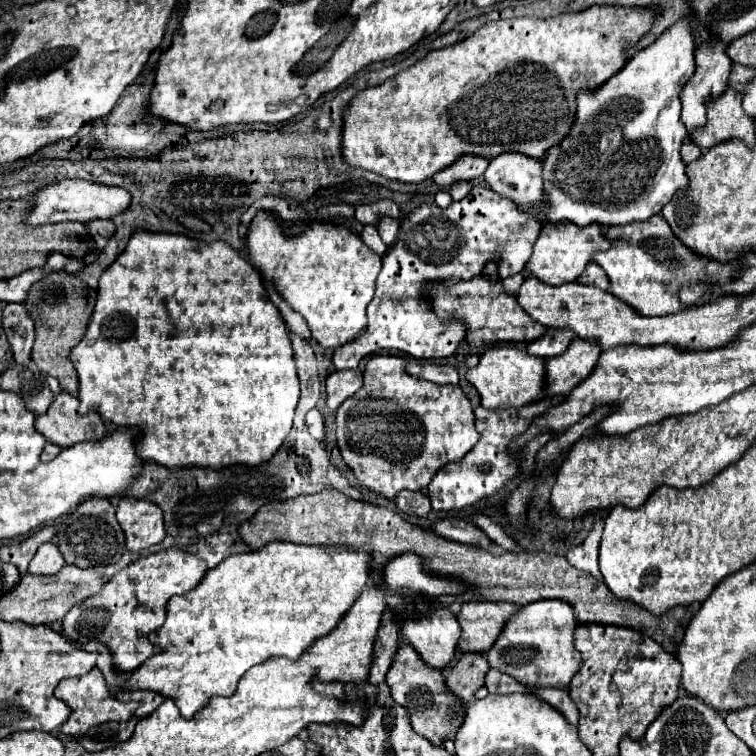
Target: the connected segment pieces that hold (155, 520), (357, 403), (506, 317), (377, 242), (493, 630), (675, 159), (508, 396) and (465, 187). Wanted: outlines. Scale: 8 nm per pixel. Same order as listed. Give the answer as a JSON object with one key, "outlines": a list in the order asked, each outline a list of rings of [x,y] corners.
{"outlines":[[[[124,496],[118,500],[116,516],[126,534],[128,550],[138,552],[164,540],[162,510],[156,504]]],[[[396,354],[370,356],[362,374],[362,390],[338,406],[336,438],[342,460],[364,488],[388,500],[394,500],[400,490],[422,490],[430,484],[438,470],[450,462],[462,460],[464,454],[470,452],[480,440],[480,434],[474,428],[472,404],[460,386],[438,386],[424,378],[410,376],[406,374],[406,358]]],[[[474,276],[468,282],[458,282],[456,286],[444,290],[442,286],[436,286],[436,282],[432,282],[432,286],[428,286],[428,298],[432,298],[432,310],[436,310],[436,314],[440,314],[440,318],[448,318],[448,314],[456,314],[456,318],[460,318],[460,322],[464,322],[466,326],[466,342],[472,346],[480,346],[482,342],[492,344],[492,342],[520,342],[520,344],[530,344],[536,338],[540,338],[546,328],[528,318],[528,314],[524,314],[524,310],[520,310],[520,304],[516,302],[516,294],[508,294],[500,282],[496,282],[496,286],[492,286],[492,282],[484,282],[484,278]]],[[[364,226],[362,240],[364,240],[364,244],[366,244],[370,250],[374,250],[374,252],[378,252],[378,254],[384,254],[384,252],[386,252],[386,244],[382,242],[376,226]]],[[[466,602],[466,604],[462,604],[460,616],[456,614],[456,620],[460,622],[460,628],[462,628],[458,648],[462,652],[480,652],[480,654],[488,652],[492,648],[492,644],[496,642],[496,638],[500,636],[502,628],[508,620],[508,614],[512,616],[516,610],[518,610],[518,606],[506,604],[506,602]]],[[[682,18],[676,24],[672,24],[654,44],[650,44],[644,50],[640,50],[638,54],[634,54],[628,60],[628,66],[624,66],[620,70],[620,74],[612,76],[606,84],[602,84],[596,90],[584,90],[584,92],[580,92],[578,100],[576,100],[578,102],[578,112],[576,112],[576,124],[574,124],[572,132],[568,134],[568,138],[564,142],[560,142],[558,146],[554,146],[546,154],[546,158],[542,160],[544,162],[544,186],[550,192],[550,210],[538,210],[534,206],[518,206],[518,210],[538,214],[544,224],[548,224],[548,222],[560,222],[560,220],[566,218],[570,222],[576,222],[578,226],[586,226],[586,224],[592,224],[592,222],[600,222],[604,226],[618,226],[618,224],[630,224],[634,220],[648,220],[650,216],[660,214],[660,210],[672,200],[672,196],[680,188],[688,186],[688,178],[686,178],[686,172],[684,172],[686,164],[680,158],[680,146],[684,144],[684,138],[688,136],[688,130],[684,130],[684,122],[680,122],[680,90],[684,88],[684,84],[688,82],[688,78],[692,78],[692,74],[694,74],[694,68],[696,68],[694,50],[696,50],[696,44],[694,44],[694,38],[692,38],[692,28],[690,28],[688,20]]],[[[494,346],[480,356],[478,366],[468,370],[466,380],[480,392],[484,408],[520,408],[544,400],[544,358],[532,358],[512,346]]],[[[456,182],[456,184],[450,186],[450,196],[452,196],[454,200],[462,200],[464,196],[468,196],[470,190],[472,190],[472,186],[470,186],[468,182]]]]}

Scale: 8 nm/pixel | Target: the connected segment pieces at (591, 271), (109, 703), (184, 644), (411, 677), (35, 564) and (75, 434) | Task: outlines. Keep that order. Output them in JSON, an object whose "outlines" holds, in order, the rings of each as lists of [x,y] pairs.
{"outlines":[[[[590,264],[584,274],[576,280],[578,284],[588,284],[588,286],[598,286],[602,290],[608,290],[610,288],[610,282],[608,282],[608,276],[604,274],[604,270],[598,266],[598,264]]],[[[98,668],[90,670],[84,676],[62,680],[56,686],[54,696],[60,698],[62,702],[66,702],[66,706],[70,706],[70,710],[72,710],[70,718],[60,726],[60,732],[66,734],[66,736],[72,736],[72,738],[82,738],[96,724],[104,724],[104,722],[110,722],[110,720],[116,720],[116,722],[130,720],[134,716],[134,710],[138,708],[136,702],[118,702],[110,694],[110,690],[106,686],[106,680],[104,680],[104,676],[102,676],[102,672]]],[[[270,542],[258,552],[234,554],[220,566],[206,572],[204,580],[182,596],[172,596],[166,606],[166,622],[150,640],[158,646],[158,654],[138,666],[120,686],[122,692],[152,690],[170,698],[180,708],[184,718],[194,718],[212,696],[232,696],[244,672],[272,656],[298,660],[304,650],[316,640],[336,628],[342,616],[360,596],[364,584],[370,580],[370,552],[368,548],[344,546],[300,546],[290,542]]],[[[404,642],[398,646],[392,658],[392,666],[386,674],[386,684],[392,690],[392,698],[398,704],[406,706],[408,714],[412,716],[412,728],[416,734],[432,740],[434,744],[440,744],[442,738],[454,738],[456,730],[464,720],[466,710],[452,694],[446,692],[446,682],[442,680],[442,672],[428,666],[410,644]]],[[[42,544],[36,552],[36,556],[30,562],[28,572],[32,574],[56,574],[56,570],[60,570],[60,566],[64,566],[64,558],[60,554],[60,550],[54,544]]],[[[60,392],[54,398],[46,414],[36,416],[36,430],[60,448],[70,448],[82,440],[100,440],[106,436],[106,426],[100,414],[90,412],[80,416],[78,398],[66,392]]]]}

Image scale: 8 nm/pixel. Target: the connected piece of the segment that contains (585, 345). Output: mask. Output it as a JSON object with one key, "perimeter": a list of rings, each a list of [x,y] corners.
{"perimeter":[[[574,338],[572,346],[560,358],[548,358],[546,362],[546,396],[568,394],[580,384],[596,366],[600,356],[600,344]]]}

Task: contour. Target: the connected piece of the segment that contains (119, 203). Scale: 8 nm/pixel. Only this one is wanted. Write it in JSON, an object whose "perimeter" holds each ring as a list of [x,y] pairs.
{"perimeter":[[[62,180],[58,184],[50,184],[42,188],[34,196],[34,210],[28,214],[28,224],[30,226],[42,226],[42,224],[56,224],[56,222],[66,222],[66,220],[78,220],[78,222],[90,222],[98,218],[112,218],[130,206],[130,194],[124,188],[118,186],[104,186],[104,184],[94,184],[86,180]]]}

